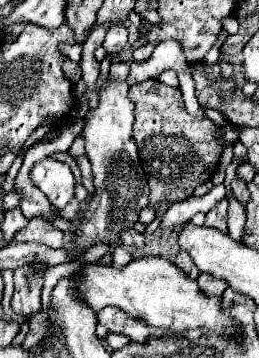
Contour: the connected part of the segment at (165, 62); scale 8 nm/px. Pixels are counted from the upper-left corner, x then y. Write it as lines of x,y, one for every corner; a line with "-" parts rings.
162,41
162,43
156,45
156,49
152,51
152,55
146,63
142,63
142,65
132,63
130,75
128,75
126,81
130,85
134,85
134,83
140,83
140,81
146,81
146,79
156,79
158,73
162,73
166,69
174,69
178,73
180,89
182,89
184,101
186,101
186,109
194,117
206,117
202,113
200,105
198,105
198,99
196,99
196,93
194,93
194,79
188,71
188,63
186,63
186,57
184,57
178,41

